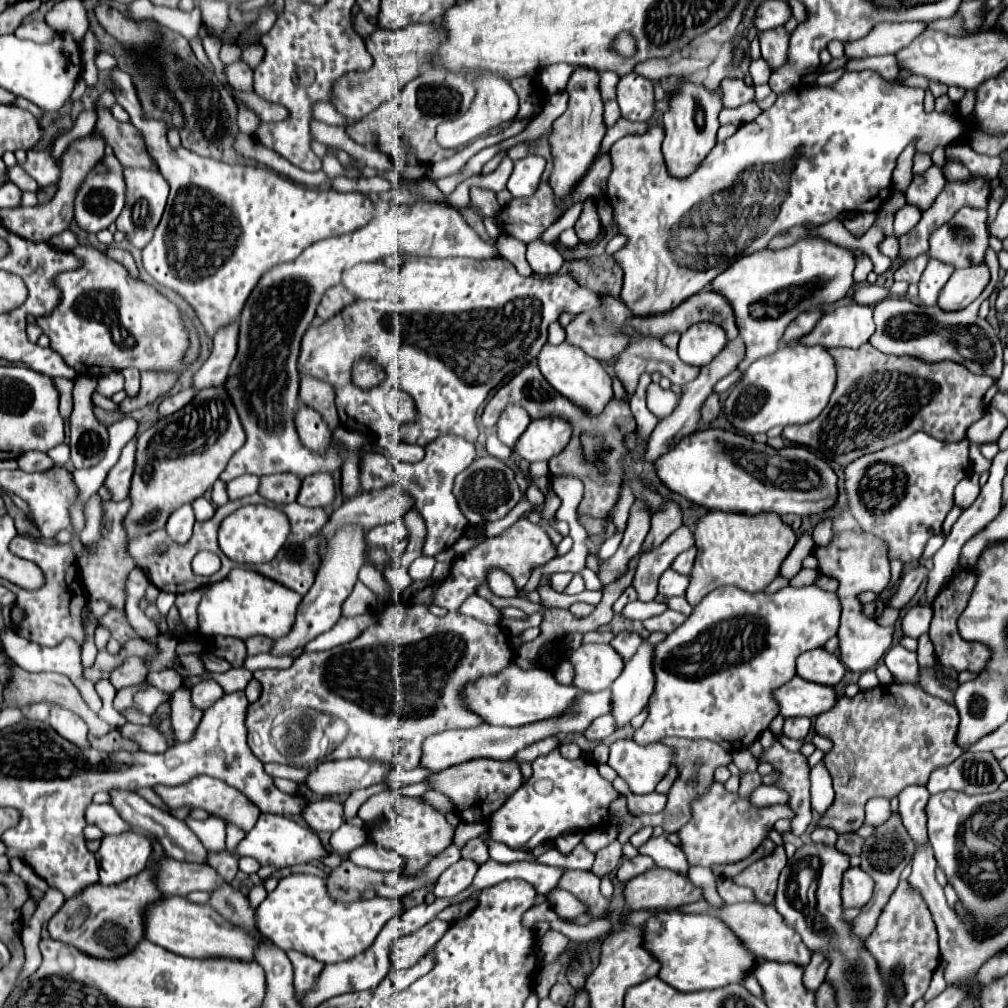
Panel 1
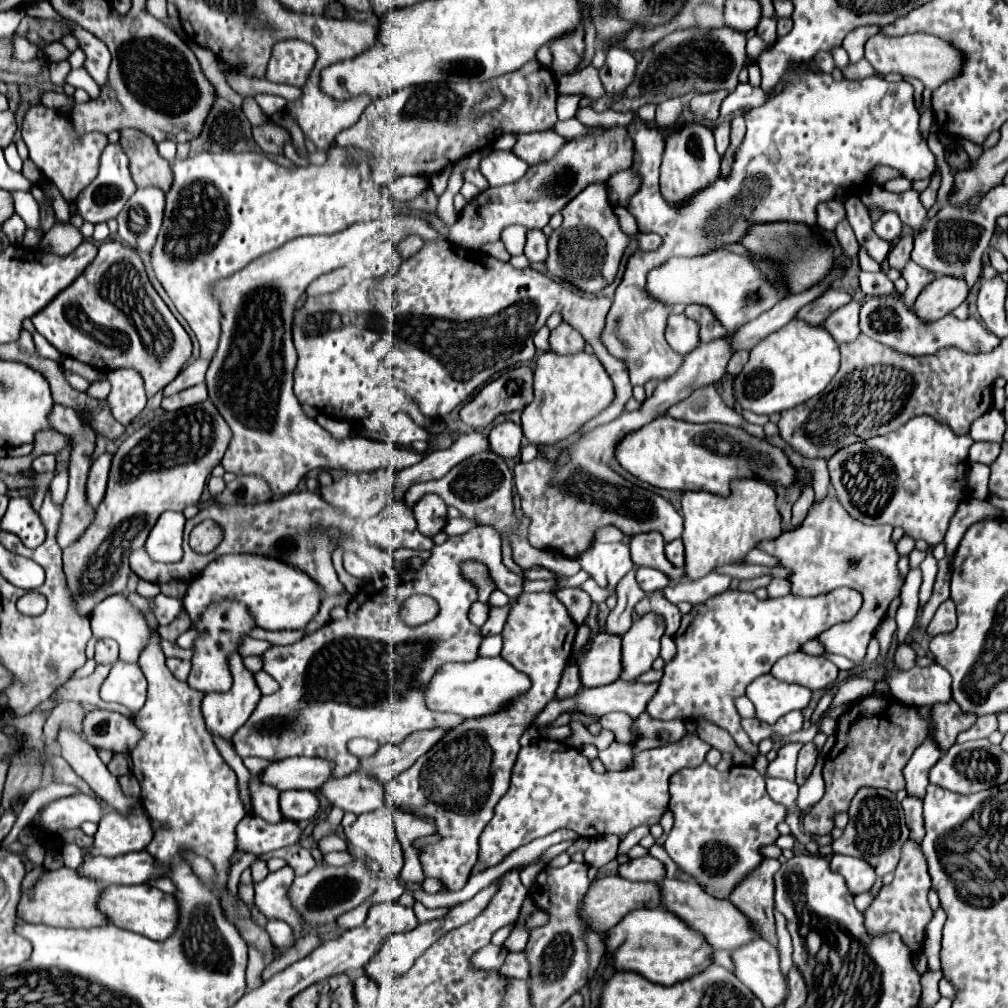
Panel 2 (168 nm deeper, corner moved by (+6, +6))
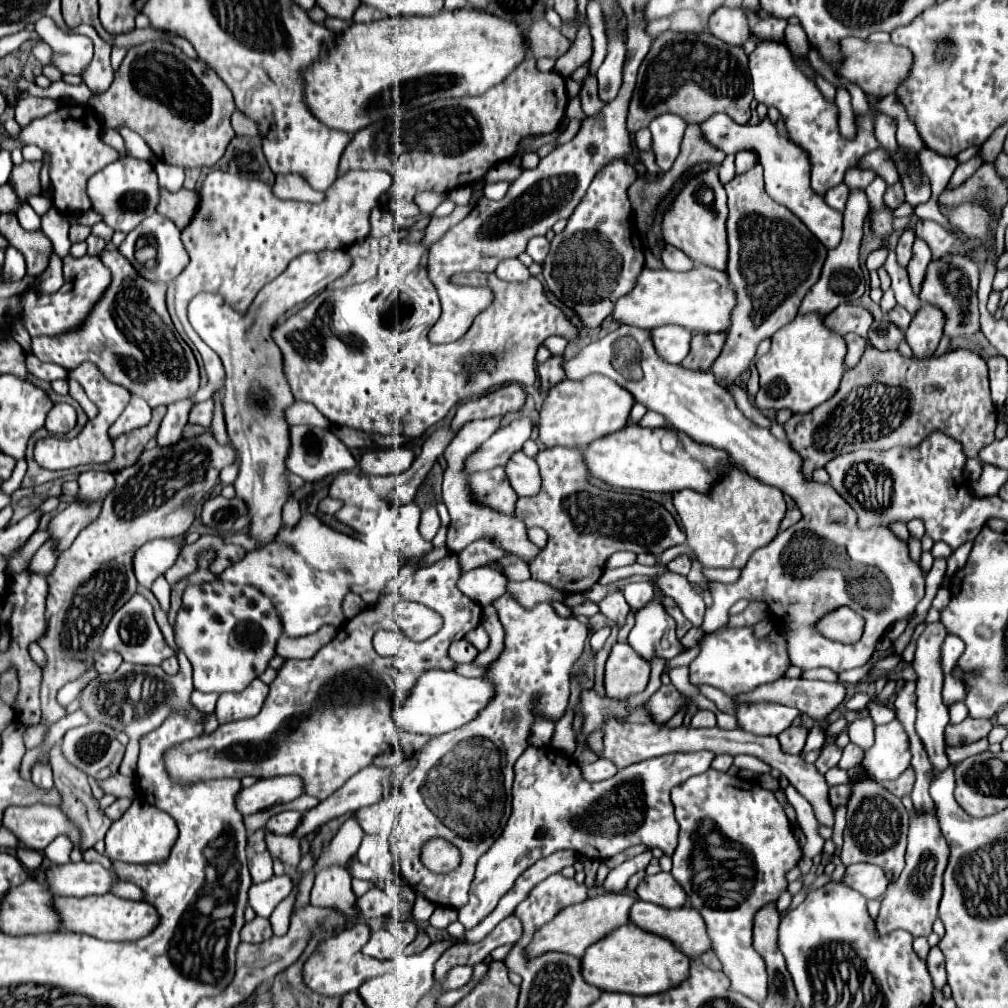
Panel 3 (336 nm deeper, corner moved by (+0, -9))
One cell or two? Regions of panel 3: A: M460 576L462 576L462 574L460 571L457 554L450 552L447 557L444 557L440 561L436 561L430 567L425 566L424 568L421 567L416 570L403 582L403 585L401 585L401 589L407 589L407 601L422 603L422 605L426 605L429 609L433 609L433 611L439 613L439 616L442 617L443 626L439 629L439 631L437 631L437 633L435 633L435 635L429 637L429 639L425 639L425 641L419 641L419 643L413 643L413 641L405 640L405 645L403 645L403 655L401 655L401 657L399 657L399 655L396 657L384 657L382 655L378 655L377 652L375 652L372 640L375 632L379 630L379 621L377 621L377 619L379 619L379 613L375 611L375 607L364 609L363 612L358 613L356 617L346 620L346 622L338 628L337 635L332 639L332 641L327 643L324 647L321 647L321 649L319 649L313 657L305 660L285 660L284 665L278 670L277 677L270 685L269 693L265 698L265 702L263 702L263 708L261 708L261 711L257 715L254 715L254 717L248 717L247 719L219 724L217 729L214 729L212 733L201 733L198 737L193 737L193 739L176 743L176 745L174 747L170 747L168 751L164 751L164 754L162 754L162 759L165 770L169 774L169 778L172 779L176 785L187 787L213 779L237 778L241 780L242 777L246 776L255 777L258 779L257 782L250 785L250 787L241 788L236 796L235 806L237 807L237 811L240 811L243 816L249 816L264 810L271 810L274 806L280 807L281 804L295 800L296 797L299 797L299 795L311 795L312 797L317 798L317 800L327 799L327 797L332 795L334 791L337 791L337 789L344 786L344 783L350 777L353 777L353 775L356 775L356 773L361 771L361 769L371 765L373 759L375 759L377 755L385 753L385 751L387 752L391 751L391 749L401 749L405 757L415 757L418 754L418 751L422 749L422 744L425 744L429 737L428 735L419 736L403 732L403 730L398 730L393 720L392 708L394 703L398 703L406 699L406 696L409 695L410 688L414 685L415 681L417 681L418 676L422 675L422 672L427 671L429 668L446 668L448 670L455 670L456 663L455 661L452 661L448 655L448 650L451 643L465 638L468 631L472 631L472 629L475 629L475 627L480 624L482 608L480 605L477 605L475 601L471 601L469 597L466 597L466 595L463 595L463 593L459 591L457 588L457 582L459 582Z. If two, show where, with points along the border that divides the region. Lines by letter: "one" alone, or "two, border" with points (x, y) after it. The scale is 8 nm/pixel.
A: two, border (258, 780), (282, 774), (293, 774), (301, 780), (304, 793)

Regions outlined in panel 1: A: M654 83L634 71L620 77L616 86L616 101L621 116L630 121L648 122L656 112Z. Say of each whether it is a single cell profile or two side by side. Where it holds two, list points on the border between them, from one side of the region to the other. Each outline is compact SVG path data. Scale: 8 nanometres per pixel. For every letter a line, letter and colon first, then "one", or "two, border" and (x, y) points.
A: one

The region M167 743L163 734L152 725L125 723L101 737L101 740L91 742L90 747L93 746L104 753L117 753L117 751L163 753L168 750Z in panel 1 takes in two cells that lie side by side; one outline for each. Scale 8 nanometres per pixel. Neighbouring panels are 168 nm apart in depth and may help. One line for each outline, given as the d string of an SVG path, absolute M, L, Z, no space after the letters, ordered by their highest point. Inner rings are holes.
M125 723L116 727L122 738L132 740L138 744L139 751L148 753L163 753L168 750L167 739L152 725L138 725Z
M114 729L113 732L108 733L108 735L101 737L101 740L97 742L91 742L91 746L96 750L104 753L117 753L117 751L132 751L135 753L139 751L138 744L132 740L122 738L119 731Z

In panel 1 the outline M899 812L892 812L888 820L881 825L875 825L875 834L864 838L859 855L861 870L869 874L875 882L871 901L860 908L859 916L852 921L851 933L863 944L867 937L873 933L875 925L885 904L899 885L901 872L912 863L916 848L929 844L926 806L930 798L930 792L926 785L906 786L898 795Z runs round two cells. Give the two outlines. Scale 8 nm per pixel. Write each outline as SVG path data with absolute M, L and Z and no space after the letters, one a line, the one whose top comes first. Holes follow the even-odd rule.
M926 785L906 786L898 795L898 814L901 815L903 825L907 829L915 848L929 844L926 806L930 792Z
M891 811L891 816L881 825L875 825L875 834L864 838L864 842L859 855L861 870L869 874L875 882L873 896L871 901L860 908L859 916L852 921L851 933L858 938L859 943L863 944L867 937L873 933L875 925L881 911L884 910L885 904L897 889L899 885L901 872L907 865L912 863L912 858L916 851L914 841L910 839L910 835L903 825L901 815Z

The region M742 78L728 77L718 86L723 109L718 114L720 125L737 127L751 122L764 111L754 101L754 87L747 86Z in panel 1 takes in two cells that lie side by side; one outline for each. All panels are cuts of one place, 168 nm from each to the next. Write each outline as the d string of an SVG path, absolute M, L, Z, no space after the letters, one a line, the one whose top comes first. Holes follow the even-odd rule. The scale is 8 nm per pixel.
M728 77L718 86L723 108L737 108L754 101L754 87L747 86L742 78Z
M755 101L742 104L737 108L723 108L718 114L719 124L740 127L751 122L754 118L758 118L758 115L762 114L763 111Z

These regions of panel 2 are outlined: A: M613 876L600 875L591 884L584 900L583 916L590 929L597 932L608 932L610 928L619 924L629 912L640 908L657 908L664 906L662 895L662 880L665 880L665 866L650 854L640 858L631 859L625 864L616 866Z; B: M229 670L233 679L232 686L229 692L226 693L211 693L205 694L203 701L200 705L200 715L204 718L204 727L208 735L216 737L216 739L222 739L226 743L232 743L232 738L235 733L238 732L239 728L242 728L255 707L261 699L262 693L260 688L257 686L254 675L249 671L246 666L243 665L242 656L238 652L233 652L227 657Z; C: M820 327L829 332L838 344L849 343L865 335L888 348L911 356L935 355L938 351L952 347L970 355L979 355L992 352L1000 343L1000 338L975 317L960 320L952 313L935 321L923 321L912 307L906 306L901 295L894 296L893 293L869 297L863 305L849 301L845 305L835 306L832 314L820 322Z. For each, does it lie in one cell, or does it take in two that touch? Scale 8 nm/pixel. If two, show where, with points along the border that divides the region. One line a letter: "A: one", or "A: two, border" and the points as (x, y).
A: two, border (615, 873), (628, 879), (657, 881), (660, 884)
B: one
C: two, border (861, 305), (858, 325), (862, 334)

